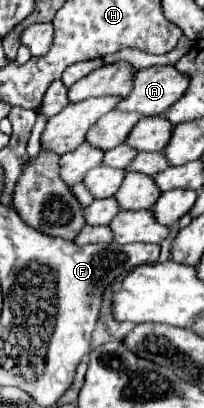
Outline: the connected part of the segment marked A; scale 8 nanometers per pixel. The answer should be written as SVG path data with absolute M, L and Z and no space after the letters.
M150 66L150 68L138 70L132 80L134 82L132 82L130 94L116 104L116 110L120 110L120 112L138 112L142 116L164 114L188 88L188 78L184 74L180 74L174 66Z

